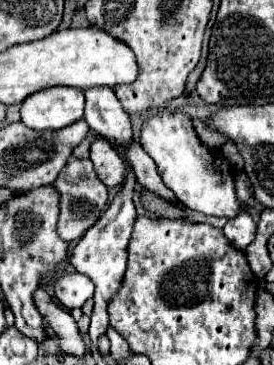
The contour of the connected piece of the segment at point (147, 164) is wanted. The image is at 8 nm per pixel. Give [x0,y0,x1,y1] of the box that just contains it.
[127,141,175,203]

